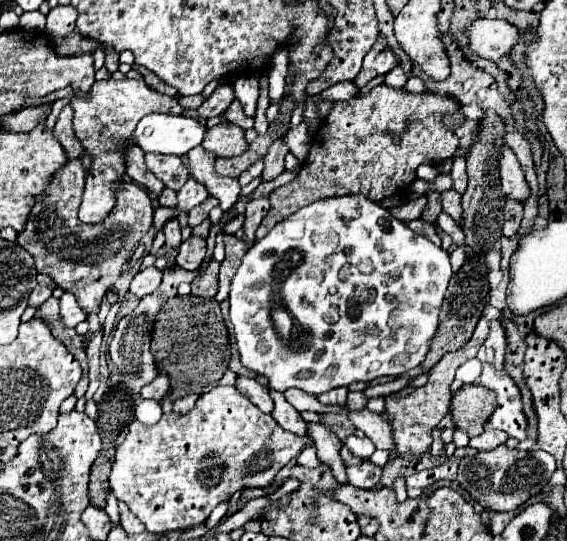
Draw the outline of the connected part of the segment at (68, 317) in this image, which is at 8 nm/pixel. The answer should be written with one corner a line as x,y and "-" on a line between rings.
63,293
63,297
59,299
59,305
61,305
61,311
59,311
59,317
61,317
61,323
65,327
75,327
79,321
85,321
85,313
79,309
75,297
71,293

